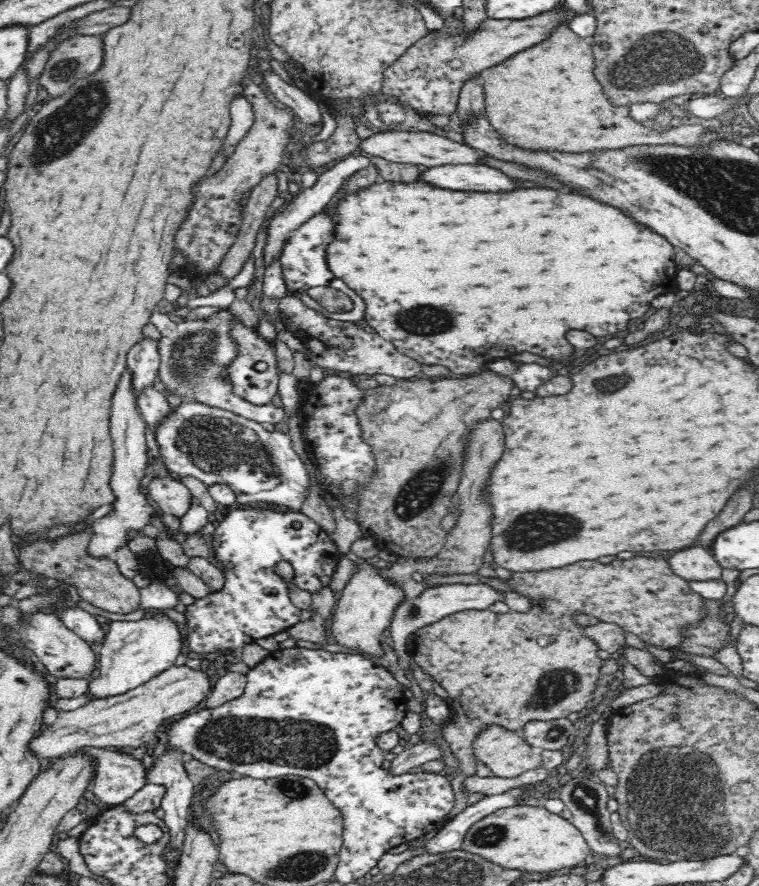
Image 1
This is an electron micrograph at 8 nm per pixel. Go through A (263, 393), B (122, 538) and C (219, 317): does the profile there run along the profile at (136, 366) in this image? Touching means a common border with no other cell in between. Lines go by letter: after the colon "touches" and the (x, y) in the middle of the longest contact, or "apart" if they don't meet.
A: apart
B: touches (131, 384)
C: touches (159, 362)

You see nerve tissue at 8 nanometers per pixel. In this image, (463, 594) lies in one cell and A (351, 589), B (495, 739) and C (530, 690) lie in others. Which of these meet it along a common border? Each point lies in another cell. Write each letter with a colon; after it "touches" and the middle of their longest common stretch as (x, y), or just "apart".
A: touches (393, 610)
B: apart
C: touches (435, 621)

